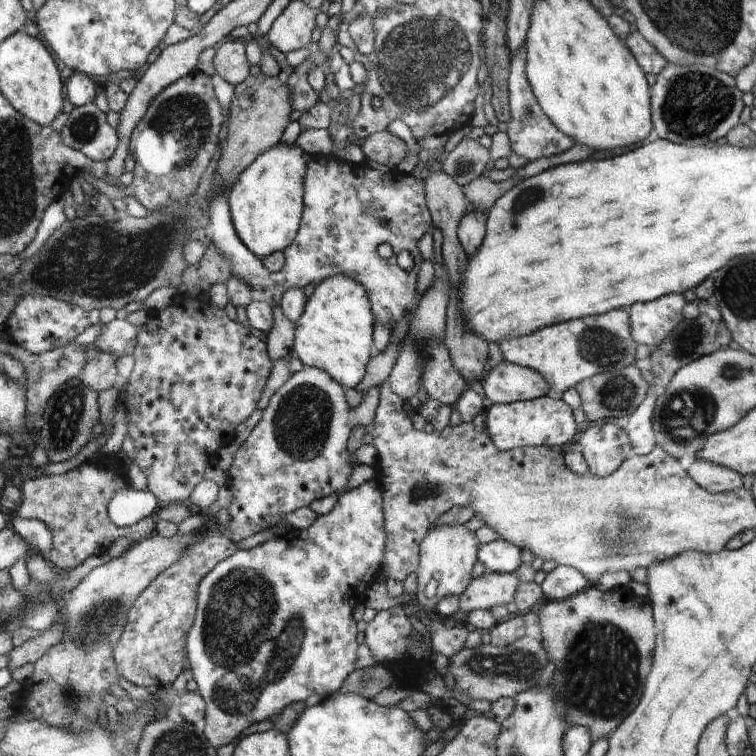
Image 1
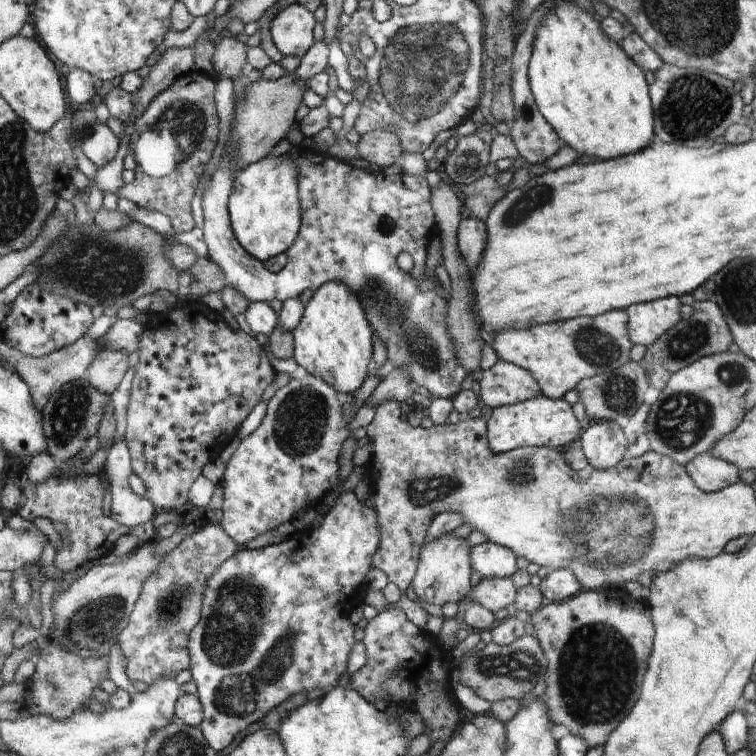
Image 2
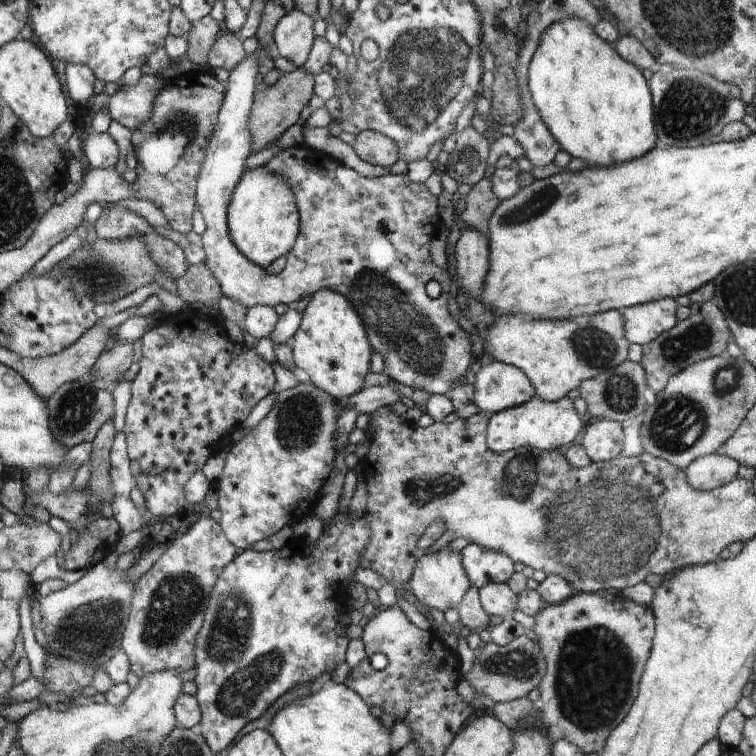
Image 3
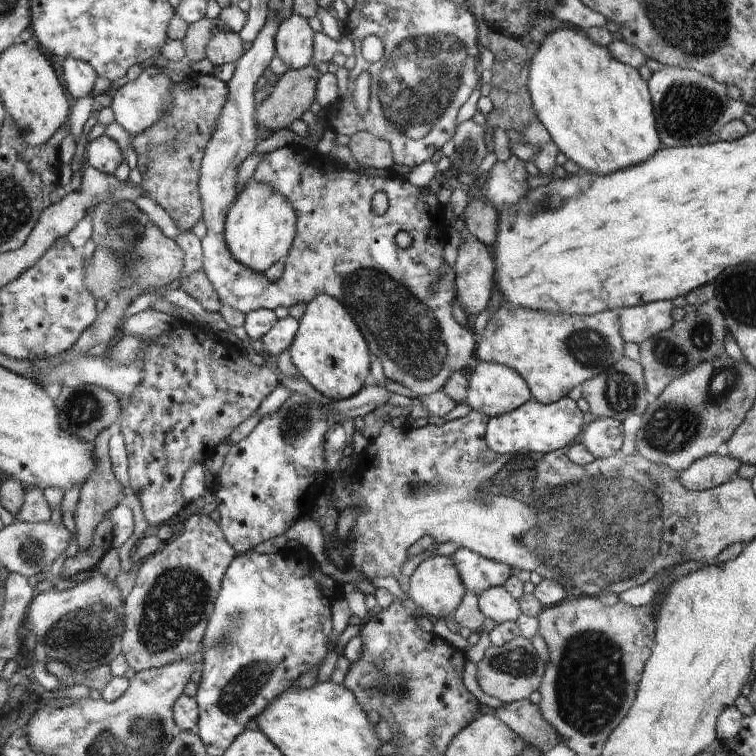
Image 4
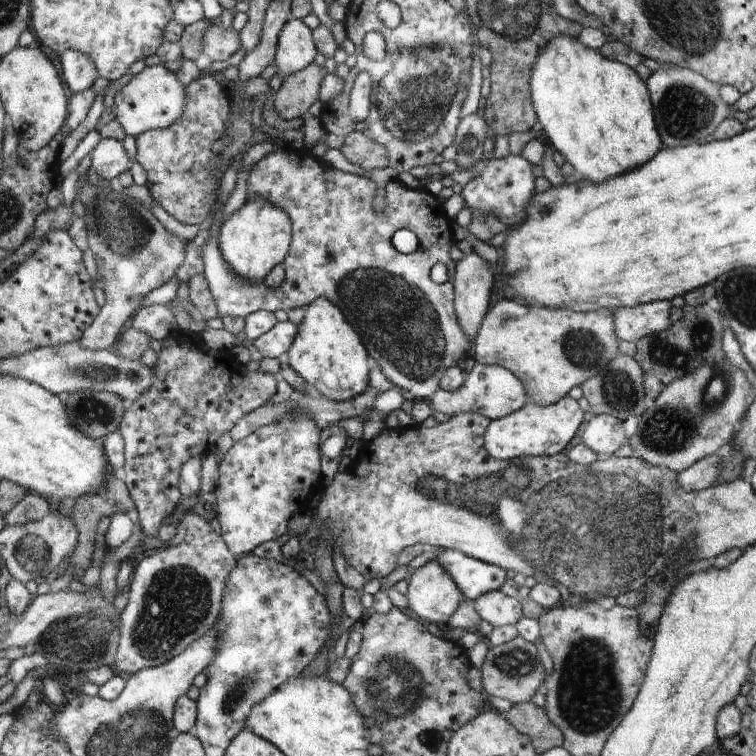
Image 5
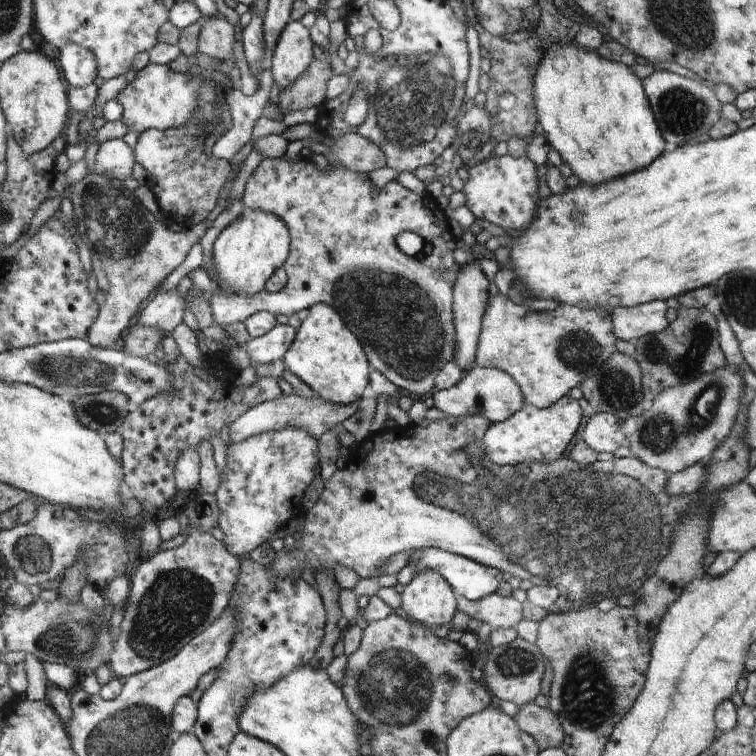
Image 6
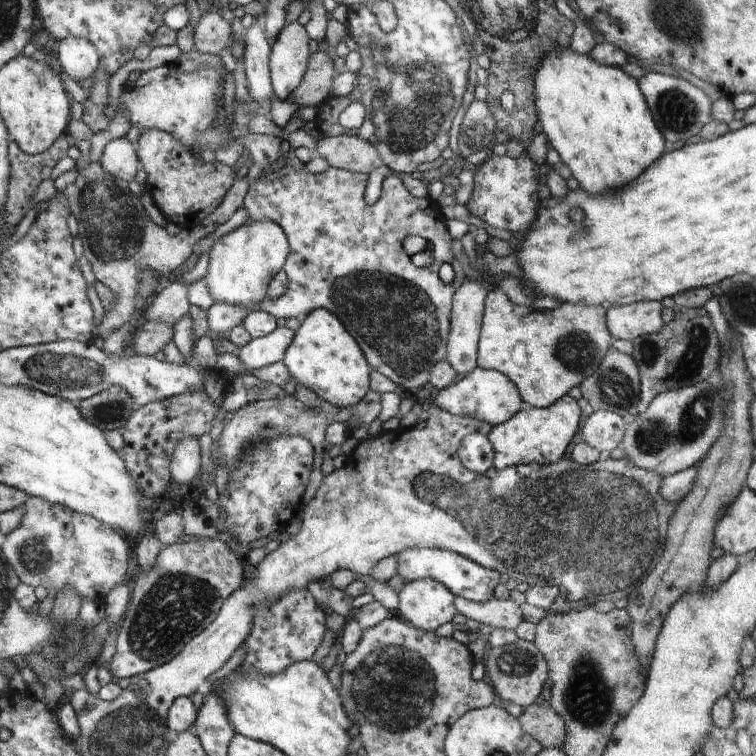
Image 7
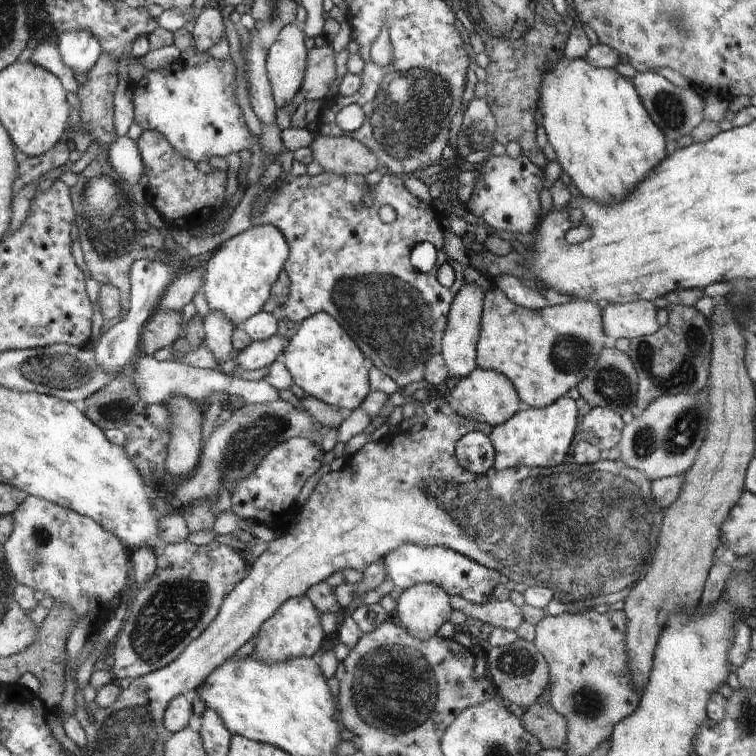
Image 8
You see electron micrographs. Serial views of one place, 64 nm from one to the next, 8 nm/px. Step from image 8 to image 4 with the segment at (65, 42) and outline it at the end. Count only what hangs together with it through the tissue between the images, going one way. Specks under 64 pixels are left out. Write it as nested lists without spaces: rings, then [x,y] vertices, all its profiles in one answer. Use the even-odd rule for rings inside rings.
[[[71,56],[64,58],[64,80],[66,80],[66,88],[74,98],[84,98],[88,94],[92,94],[94,82],[96,81],[96,72],[94,68],[87,62],[76,60]]]

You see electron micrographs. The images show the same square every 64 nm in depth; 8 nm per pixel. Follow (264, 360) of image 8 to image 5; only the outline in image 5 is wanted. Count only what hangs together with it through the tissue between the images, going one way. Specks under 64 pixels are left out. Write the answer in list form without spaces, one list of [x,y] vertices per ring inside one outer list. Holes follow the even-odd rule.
[[[290,320],[277,321],[276,326],[252,341],[253,354],[261,358],[280,359],[285,356],[292,346],[298,332],[298,326]]]

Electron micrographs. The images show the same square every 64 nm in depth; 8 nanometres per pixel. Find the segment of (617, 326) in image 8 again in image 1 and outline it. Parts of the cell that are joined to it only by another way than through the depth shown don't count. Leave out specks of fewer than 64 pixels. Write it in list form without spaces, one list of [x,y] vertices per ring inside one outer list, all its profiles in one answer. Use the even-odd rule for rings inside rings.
[[[670,294],[666,298],[626,308],[632,326],[632,338],[638,345],[646,345],[650,350],[658,347],[684,321],[682,310],[685,305],[680,294]]]

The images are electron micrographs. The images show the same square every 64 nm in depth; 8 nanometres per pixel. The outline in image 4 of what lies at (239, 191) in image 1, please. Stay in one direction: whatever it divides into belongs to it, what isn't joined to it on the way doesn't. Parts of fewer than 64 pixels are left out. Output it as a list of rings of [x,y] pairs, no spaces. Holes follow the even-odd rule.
[[[253,177],[248,178],[242,191],[236,192],[235,196],[224,225],[226,246],[242,266],[264,274],[270,266],[286,260],[287,254],[293,248],[293,242],[297,238],[297,212],[290,200],[278,194],[274,186],[266,186],[266,182],[256,182]]]

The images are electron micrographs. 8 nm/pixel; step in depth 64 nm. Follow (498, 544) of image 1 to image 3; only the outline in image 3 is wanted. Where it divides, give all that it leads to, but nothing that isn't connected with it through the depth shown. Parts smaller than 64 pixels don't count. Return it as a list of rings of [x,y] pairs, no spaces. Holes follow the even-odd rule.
[[[470,544],[460,551],[465,559],[465,568],[476,588],[490,582],[506,582],[514,574],[513,559],[508,554],[486,550],[484,546]]]

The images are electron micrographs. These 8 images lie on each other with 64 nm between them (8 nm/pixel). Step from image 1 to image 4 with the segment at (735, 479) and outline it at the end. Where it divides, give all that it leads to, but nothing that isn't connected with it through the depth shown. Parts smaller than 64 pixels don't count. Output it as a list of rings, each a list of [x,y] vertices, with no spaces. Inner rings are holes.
[[[711,454],[681,471],[681,482],[692,491],[703,491],[730,482],[740,468],[740,460],[730,455]]]

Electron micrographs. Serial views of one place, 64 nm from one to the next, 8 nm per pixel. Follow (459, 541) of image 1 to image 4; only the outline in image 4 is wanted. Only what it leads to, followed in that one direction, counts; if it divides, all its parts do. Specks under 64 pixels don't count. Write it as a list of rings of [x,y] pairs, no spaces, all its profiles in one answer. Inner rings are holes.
[[[432,555],[427,560],[422,561],[419,566],[412,572],[409,582],[408,594],[412,602],[431,616],[432,620],[437,618],[448,618],[454,614],[456,608],[464,594],[468,591],[465,582],[462,579],[461,572],[454,566],[451,556]]]

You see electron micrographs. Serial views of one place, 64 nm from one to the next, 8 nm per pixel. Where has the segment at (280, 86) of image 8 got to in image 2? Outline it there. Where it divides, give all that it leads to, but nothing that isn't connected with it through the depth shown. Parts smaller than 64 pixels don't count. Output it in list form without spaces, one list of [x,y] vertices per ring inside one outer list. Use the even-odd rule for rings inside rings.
[[[297,2],[281,10],[273,18],[270,33],[282,56],[302,58],[314,44],[314,25],[312,12]]]

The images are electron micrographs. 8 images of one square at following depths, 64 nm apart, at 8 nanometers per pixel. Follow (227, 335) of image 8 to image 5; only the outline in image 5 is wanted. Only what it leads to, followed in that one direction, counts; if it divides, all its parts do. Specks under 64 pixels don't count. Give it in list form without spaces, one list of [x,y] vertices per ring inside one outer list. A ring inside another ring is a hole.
[[[286,146],[284,149],[275,150],[274,152],[264,156],[262,160],[258,160],[254,166],[249,170],[250,175],[248,176],[248,186],[247,188],[247,200],[256,200],[256,198],[266,198],[268,202],[274,202],[274,206],[282,206],[282,210],[286,210],[290,214],[290,218],[293,220],[293,242],[292,248],[289,249],[288,257],[285,261],[286,267],[286,279],[278,288],[270,288],[266,286],[263,282],[250,282],[246,278],[240,278],[238,274],[234,274],[234,270],[230,270],[230,264],[226,262],[226,258],[222,255],[221,247],[218,246],[218,234],[220,234],[220,219],[222,217],[222,211],[226,205],[226,200],[224,204],[220,202],[220,182],[218,182],[218,188],[216,188],[216,196],[214,196],[213,210],[215,215],[214,221],[211,223],[210,229],[207,231],[206,242],[203,244],[202,260],[203,269],[205,274],[206,282],[214,296],[214,302],[216,302],[216,308],[218,308],[218,314],[220,317],[230,317],[230,318],[243,318],[249,316],[250,313],[256,312],[258,310],[268,310],[270,312],[276,312],[276,310],[284,310],[284,312],[289,312],[293,308],[302,308],[302,306],[312,305],[314,301],[318,298],[329,299],[330,302],[334,302],[345,314],[345,318],[353,324],[353,327],[357,330],[358,334],[361,336],[367,350],[369,353],[377,359],[378,366],[382,368],[382,372],[386,375],[386,378],[396,387],[400,392],[405,393],[407,396],[416,400],[428,400],[433,396],[434,393],[440,388],[440,382],[445,376],[446,370],[450,366],[458,366],[461,360],[464,360],[472,355],[472,350],[474,349],[473,342],[470,342],[470,336],[466,334],[465,330],[461,326],[460,322],[456,322],[456,314],[454,314],[454,306],[452,306],[452,282],[454,282],[454,262],[452,258],[448,256],[450,248],[452,248],[452,228],[450,228],[451,219],[446,215],[443,207],[443,203],[434,196],[426,188],[408,188],[406,184],[402,184],[400,180],[393,179],[390,180],[384,187],[386,191],[386,208],[376,212],[374,210],[374,198],[376,198],[377,184],[374,180],[365,178],[364,176],[355,175],[352,173],[345,173],[331,166],[330,163],[326,162],[324,159],[319,159],[315,157],[312,153],[304,150],[292,149]],[[406,229],[410,232],[416,234],[418,238],[418,250],[416,252],[410,253],[400,253],[396,250],[395,246],[392,244],[392,235],[396,230]],[[438,262],[443,262],[447,268],[448,279],[445,283],[437,284],[430,277],[430,270],[434,264]]]

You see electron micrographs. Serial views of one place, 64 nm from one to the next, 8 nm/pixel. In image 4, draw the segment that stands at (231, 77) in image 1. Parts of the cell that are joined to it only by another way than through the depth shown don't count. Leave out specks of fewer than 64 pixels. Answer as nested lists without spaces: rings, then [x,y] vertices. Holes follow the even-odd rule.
[[[220,26],[212,33],[212,38],[206,46],[206,57],[214,66],[222,66],[230,62],[238,62],[242,57],[242,42],[239,34],[225,32]]]

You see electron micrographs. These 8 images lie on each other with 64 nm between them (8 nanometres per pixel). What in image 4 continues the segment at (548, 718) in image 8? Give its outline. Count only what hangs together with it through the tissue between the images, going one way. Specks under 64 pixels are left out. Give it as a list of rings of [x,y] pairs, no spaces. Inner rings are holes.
[[[530,699],[503,703],[496,708],[496,714],[506,726],[517,731],[527,743],[542,752],[548,752],[562,741],[554,727],[544,720],[538,705]]]

